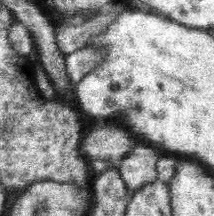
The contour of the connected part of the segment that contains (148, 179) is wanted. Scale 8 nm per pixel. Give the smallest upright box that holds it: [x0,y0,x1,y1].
[118,143,159,195]

